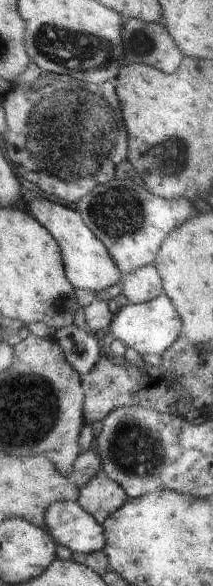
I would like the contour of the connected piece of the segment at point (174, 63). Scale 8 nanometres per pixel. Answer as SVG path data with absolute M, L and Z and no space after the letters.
M128 18L122 24L121 36L127 62L129 60L131 63L143 62L143 64L149 64L149 66L165 72L165 74L173 74L177 70L177 66L181 64L183 54L179 52L179 48L171 40L167 28L161 24L145 24L141 20Z

